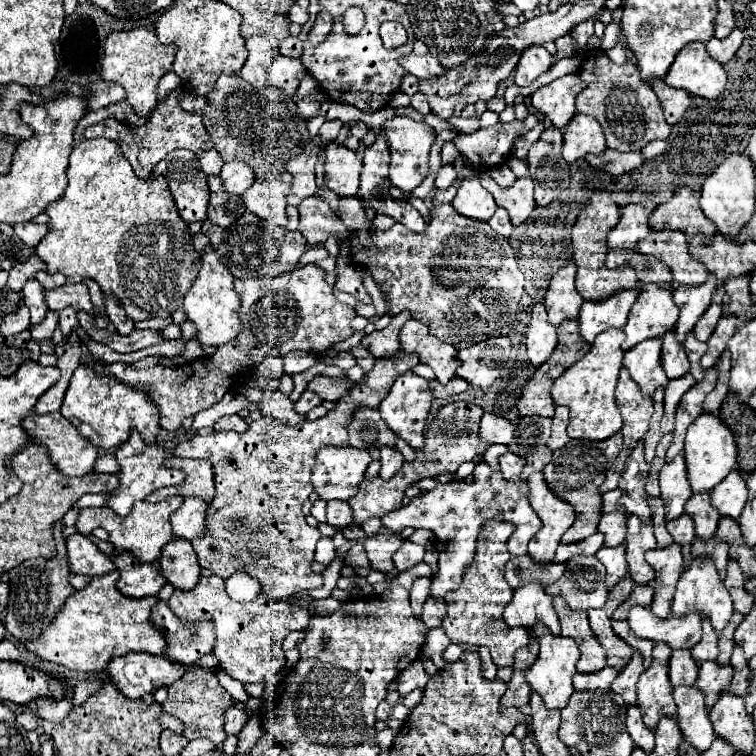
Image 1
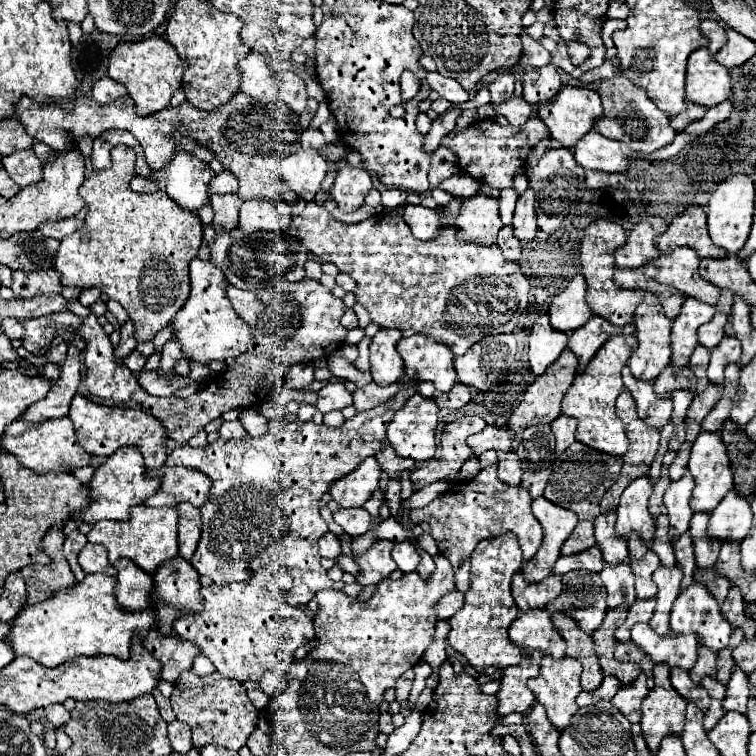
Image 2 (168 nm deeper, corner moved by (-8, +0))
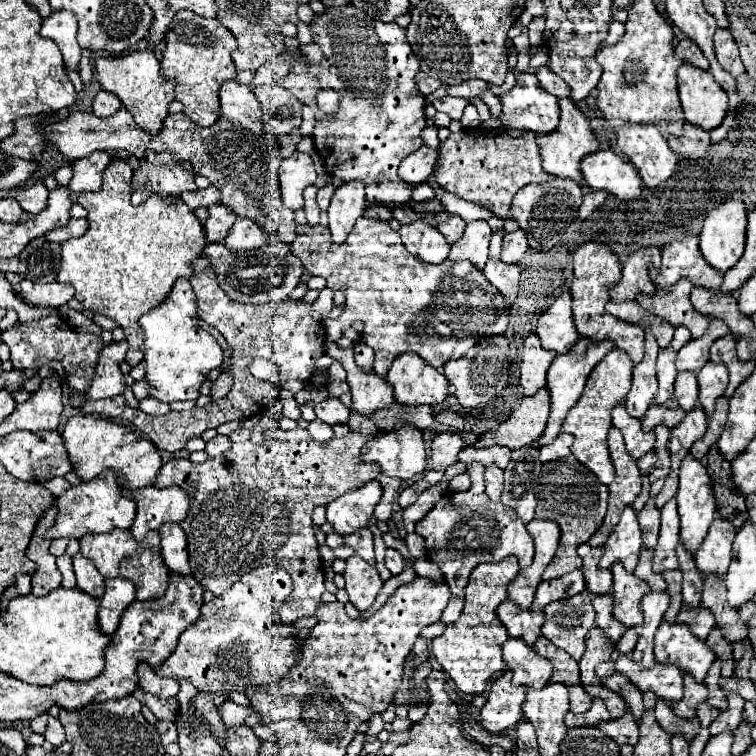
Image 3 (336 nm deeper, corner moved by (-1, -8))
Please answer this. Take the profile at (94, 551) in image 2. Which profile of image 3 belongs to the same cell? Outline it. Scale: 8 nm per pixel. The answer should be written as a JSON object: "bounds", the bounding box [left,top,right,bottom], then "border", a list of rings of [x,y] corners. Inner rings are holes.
{"bounds":[72,553,104,599],"border":[[[80,553],[72,557],[72,565],[74,565],[74,575],[76,575],[76,587],[100,599],[104,593],[104,577],[98,573],[96,565],[90,559],[82,557]]]}

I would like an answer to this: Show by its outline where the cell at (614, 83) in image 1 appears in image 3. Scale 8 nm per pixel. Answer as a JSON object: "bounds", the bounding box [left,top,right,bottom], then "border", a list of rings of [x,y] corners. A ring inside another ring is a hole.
{"bounds":[618,125,680,189],"border":[[[624,125],[618,133],[618,147],[638,169],[646,187],[656,189],[668,181],[680,159],[668,147],[654,125]]]}

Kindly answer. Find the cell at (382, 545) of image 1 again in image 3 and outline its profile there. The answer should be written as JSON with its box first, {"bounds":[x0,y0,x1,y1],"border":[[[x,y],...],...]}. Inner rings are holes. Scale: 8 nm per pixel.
{"bounds":[344,555,382,611],"border":[[[353,555],[346,561],[344,569],[344,579],[346,579],[346,593],[350,597],[350,603],[358,609],[358,611],[366,611],[378,591],[382,589],[382,579],[376,571],[374,565],[368,565],[364,559],[358,555]]]}

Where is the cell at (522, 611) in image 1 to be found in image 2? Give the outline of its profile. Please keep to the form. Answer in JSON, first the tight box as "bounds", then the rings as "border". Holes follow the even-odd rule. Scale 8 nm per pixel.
{"bounds":[509,609,565,659],"border":[[[529,609],[529,613],[519,615],[509,627],[509,639],[519,647],[541,649],[555,659],[565,655],[565,641],[561,641],[561,633],[553,629],[547,609]]]}

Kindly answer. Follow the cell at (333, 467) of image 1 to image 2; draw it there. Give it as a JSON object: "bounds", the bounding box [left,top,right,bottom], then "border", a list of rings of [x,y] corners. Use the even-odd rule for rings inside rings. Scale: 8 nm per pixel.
{"bounds":[329,457,381,507],"border":[[[367,457],[357,469],[353,469],[353,473],[335,479],[329,485],[329,495],[339,507],[363,507],[369,495],[379,487],[379,475],[381,465],[377,465],[375,457]]]}

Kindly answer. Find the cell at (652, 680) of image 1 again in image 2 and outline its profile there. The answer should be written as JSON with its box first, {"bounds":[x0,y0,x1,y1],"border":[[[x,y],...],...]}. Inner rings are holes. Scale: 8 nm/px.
{"bounds":[641,665,687,753],"border":[[[655,665],[653,673],[655,687],[643,701],[641,727],[651,753],[657,753],[659,743],[665,735],[681,733],[687,701],[671,687],[669,665]]]}

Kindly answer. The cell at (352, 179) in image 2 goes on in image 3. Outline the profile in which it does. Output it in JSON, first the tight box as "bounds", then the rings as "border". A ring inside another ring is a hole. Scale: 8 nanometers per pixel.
{"bounds":[328,181,366,245],"border":[[[360,181],[344,183],[334,191],[332,203],[328,207],[328,219],[330,219],[330,235],[336,245],[342,245],[352,231],[358,217],[366,211],[366,199],[364,199],[364,185]]]}

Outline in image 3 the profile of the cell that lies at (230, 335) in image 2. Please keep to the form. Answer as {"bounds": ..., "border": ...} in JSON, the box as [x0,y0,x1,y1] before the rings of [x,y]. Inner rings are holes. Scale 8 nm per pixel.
{"bounds":[142,277,224,403],"border":[[[180,277],[166,301],[162,305],[150,309],[142,319],[144,337],[146,337],[146,381],[150,385],[150,397],[172,403],[200,397],[200,385],[206,375],[220,367],[224,361],[224,353],[220,343],[206,331],[198,327],[196,317],[196,297],[192,293],[190,281]]]}

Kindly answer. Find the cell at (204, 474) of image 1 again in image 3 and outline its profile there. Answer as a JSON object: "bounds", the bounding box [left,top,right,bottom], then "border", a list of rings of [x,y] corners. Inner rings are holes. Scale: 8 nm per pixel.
{"bounds":[130,487,190,541],"border":[[[146,487],[132,491],[130,497],[136,501],[136,519],[130,527],[134,539],[142,541],[148,531],[156,531],[162,523],[182,523],[188,513],[190,497],[180,487]]]}

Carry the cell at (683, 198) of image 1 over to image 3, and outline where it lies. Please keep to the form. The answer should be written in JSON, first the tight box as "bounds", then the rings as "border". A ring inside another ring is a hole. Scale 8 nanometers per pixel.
{"bounds":[650,235,724,293],"border":[[[684,235],[682,239],[662,247],[662,265],[656,271],[650,271],[650,277],[656,289],[668,289],[668,285],[678,283],[680,279],[690,279],[694,287],[718,293],[724,275],[704,261],[698,249],[698,237]]]}

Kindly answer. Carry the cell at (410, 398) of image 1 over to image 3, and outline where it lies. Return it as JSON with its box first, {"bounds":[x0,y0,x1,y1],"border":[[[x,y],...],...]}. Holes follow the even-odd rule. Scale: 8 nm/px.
{"bounds":[360,425,428,481],"border":[[[402,425],[364,445],[360,459],[362,463],[376,463],[384,475],[402,481],[424,473],[428,465],[422,431],[410,425]]]}

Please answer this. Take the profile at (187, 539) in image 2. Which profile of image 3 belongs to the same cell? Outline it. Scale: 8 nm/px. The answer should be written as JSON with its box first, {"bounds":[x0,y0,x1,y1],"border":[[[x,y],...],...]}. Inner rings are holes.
{"bounds":[158,523,192,575],"border":[[[166,523],[162,525],[162,529],[158,529],[158,535],[160,535],[160,553],[168,571],[190,575],[192,569],[188,565],[188,547],[182,527],[174,523]]]}

